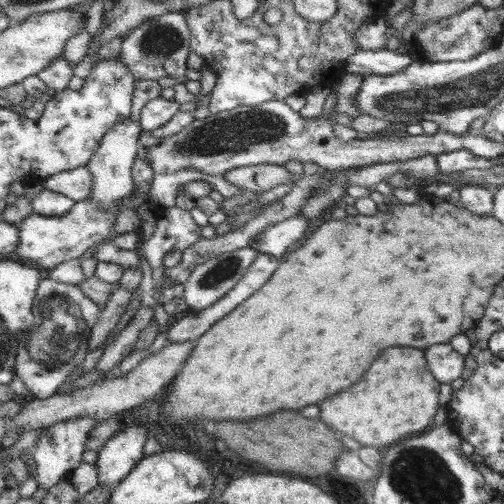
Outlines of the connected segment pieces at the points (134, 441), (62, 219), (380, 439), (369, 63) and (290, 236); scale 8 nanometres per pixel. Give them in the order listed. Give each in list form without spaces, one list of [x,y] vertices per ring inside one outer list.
[[[130,426],[113,434],[93,463],[100,485],[113,488],[126,477],[144,458],[146,441],[144,428],[138,426]]]
[[[150,190],[133,191],[128,198],[122,200],[122,204],[116,210],[106,210],[106,212],[98,210],[96,204],[92,204],[89,199],[75,202],[72,210],[62,216],[42,216],[32,212],[28,217],[24,217],[22,224],[17,228],[20,243],[16,247],[16,254],[22,262],[35,265],[45,273],[62,262],[82,256],[90,246],[109,238],[118,211],[136,210],[140,205],[148,202],[148,197]]]
[[[386,348],[368,368],[368,372],[348,390],[320,404],[320,419],[341,435],[354,438],[360,444],[382,446],[392,444],[402,436],[424,430],[438,407],[438,380],[432,378],[424,352],[418,348]]]
[[[384,49],[358,50],[346,59],[346,71],[350,74],[392,75],[402,68],[408,68],[413,60],[411,53],[399,54],[396,51]]]
[[[304,215],[282,220],[266,227],[248,246],[258,249],[258,252],[282,259],[298,242],[304,240],[308,223],[309,220]]]

